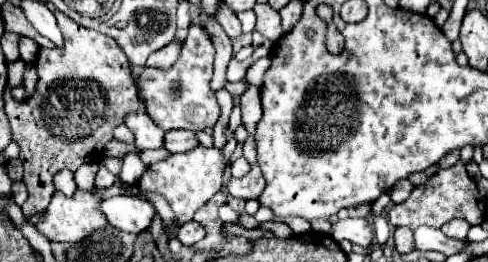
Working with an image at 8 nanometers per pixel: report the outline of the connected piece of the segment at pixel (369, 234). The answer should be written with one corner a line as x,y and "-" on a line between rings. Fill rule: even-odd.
346,218
346,220
338,220
332,226
332,234
330,234
336,242
340,240
350,240
352,244
360,244
360,246
368,246
374,238
372,226
368,220
362,218

